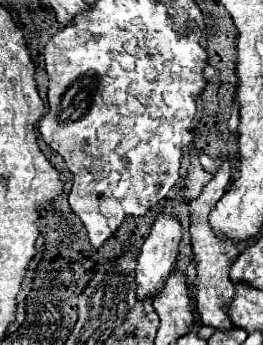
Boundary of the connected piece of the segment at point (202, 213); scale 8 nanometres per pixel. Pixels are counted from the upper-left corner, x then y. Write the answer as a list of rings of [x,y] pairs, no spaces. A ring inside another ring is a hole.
[[[226,159],[220,169],[216,171],[216,175],[212,177],[212,181],[204,187],[204,191],[200,193],[200,197],[192,199],[190,201],[190,219],[192,219],[192,251],[194,251],[194,257],[198,261],[198,267],[196,267],[196,307],[198,307],[198,313],[200,313],[200,319],[204,325],[212,325],[216,329],[228,329],[230,327],[230,319],[226,317],[226,311],[224,311],[224,305],[230,303],[230,297],[234,295],[234,285],[228,277],[230,273],[230,265],[234,261],[234,257],[240,253],[236,243],[226,237],[220,237],[212,227],[210,227],[210,211],[214,209],[214,205],[218,203],[218,199],[226,193],[226,185],[230,183],[230,159]]]

